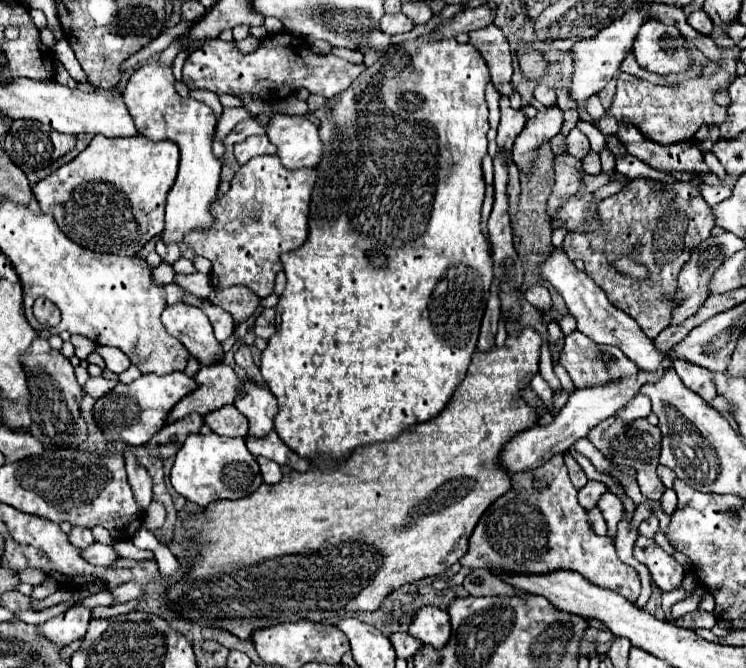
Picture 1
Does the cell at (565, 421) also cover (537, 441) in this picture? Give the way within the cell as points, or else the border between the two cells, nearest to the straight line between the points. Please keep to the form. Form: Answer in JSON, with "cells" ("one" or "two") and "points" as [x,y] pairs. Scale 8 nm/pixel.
{"cells":"one","points":[[539,438]]}

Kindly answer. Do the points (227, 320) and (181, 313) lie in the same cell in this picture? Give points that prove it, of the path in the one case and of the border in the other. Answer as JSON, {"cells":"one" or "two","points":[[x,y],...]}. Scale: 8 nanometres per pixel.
{"cells":"two","points":[[202,308],[202,310],[205,312],[205,315],[209,318],[210,324],[213,326],[214,334],[217,338],[217,341],[221,344]]}

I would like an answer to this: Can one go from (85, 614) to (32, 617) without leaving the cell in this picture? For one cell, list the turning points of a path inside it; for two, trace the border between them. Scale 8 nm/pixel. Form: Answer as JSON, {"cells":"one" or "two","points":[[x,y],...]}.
{"cells":"two","points":[[36,626],[64,613],[67,607]]}

